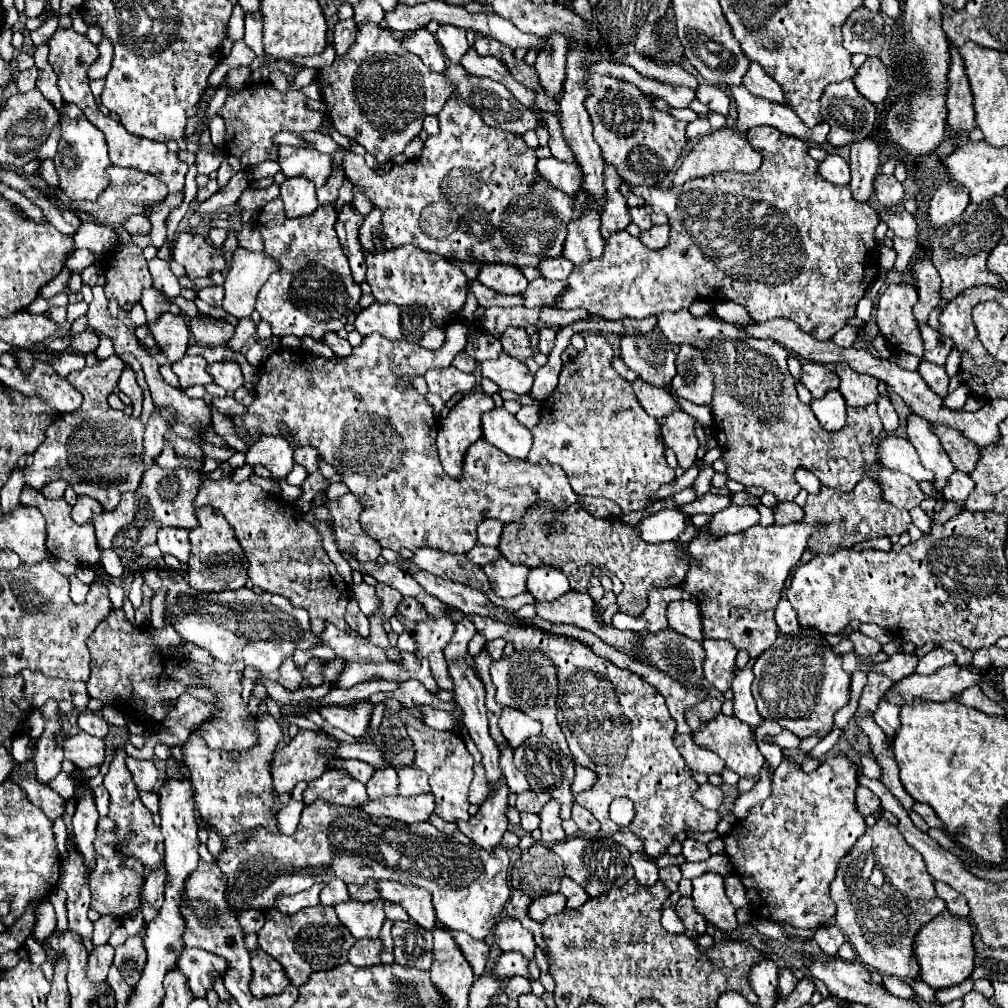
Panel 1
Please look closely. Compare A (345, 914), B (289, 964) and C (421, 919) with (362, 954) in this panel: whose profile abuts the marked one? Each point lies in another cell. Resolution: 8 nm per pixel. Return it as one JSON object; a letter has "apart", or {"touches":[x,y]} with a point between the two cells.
{"A":{"touches":[367,938]},"B":{"touches":[349,950]},"C":"apart"}

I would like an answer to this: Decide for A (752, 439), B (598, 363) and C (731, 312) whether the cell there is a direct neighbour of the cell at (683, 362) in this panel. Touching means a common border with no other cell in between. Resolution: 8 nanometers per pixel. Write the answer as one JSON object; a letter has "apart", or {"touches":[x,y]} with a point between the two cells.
{"A":{"touches":[706,362]},"B":"apart","C":"apart"}

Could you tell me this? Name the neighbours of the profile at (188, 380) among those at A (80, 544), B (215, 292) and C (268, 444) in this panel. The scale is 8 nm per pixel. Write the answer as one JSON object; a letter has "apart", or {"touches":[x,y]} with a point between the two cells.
{"A":"apart","B":"apart","C":"apart"}

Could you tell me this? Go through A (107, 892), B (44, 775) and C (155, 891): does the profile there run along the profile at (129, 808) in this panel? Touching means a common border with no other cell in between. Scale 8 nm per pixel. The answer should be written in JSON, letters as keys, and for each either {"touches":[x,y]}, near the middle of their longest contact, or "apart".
{"A":{"touches":[121,850]},"B":"apart","C":{"touches":[155,868]}}

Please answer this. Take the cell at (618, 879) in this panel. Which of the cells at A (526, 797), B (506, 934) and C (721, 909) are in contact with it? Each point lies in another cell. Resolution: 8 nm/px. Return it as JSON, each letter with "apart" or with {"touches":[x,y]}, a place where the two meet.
{"A":"apart","B":"apart","C":"apart"}

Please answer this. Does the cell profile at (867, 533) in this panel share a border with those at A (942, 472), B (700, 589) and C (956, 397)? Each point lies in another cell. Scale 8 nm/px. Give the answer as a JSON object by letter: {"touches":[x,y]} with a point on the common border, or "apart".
{"A":"apart","B":{"touches":[810,533]},"C":"apart"}

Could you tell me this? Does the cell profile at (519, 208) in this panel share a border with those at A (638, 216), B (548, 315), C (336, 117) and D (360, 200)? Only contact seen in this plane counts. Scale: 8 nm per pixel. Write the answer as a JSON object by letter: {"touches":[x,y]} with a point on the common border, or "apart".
{"A":"apart","B":"apart","C":{"touches":[444,105]},"D":{"touches":[365,193]}}

